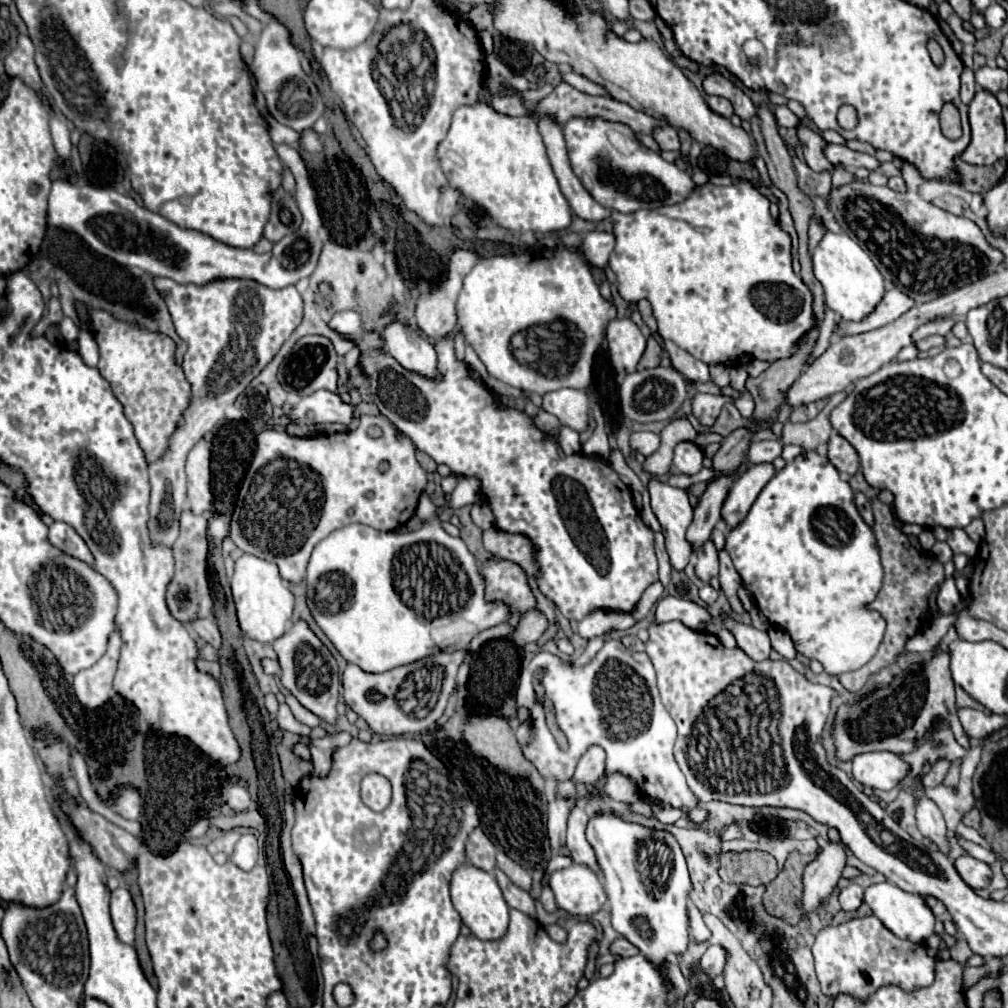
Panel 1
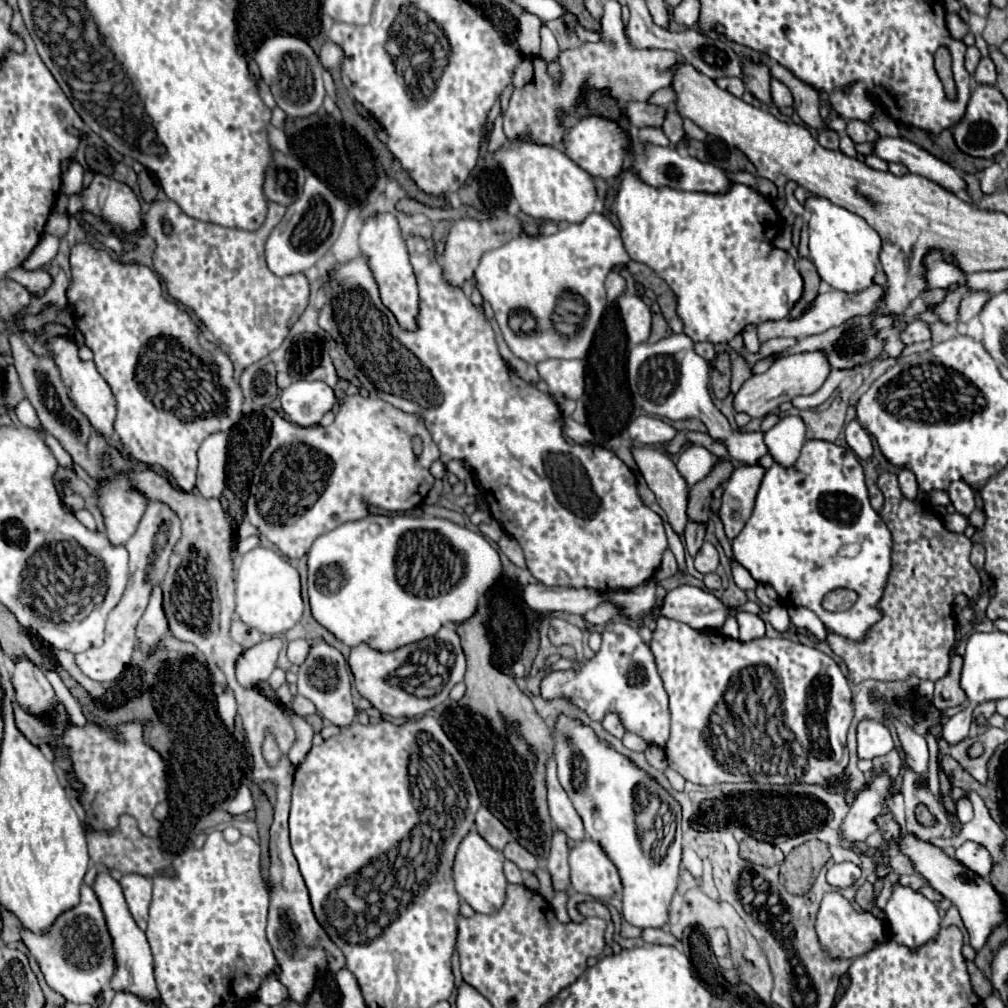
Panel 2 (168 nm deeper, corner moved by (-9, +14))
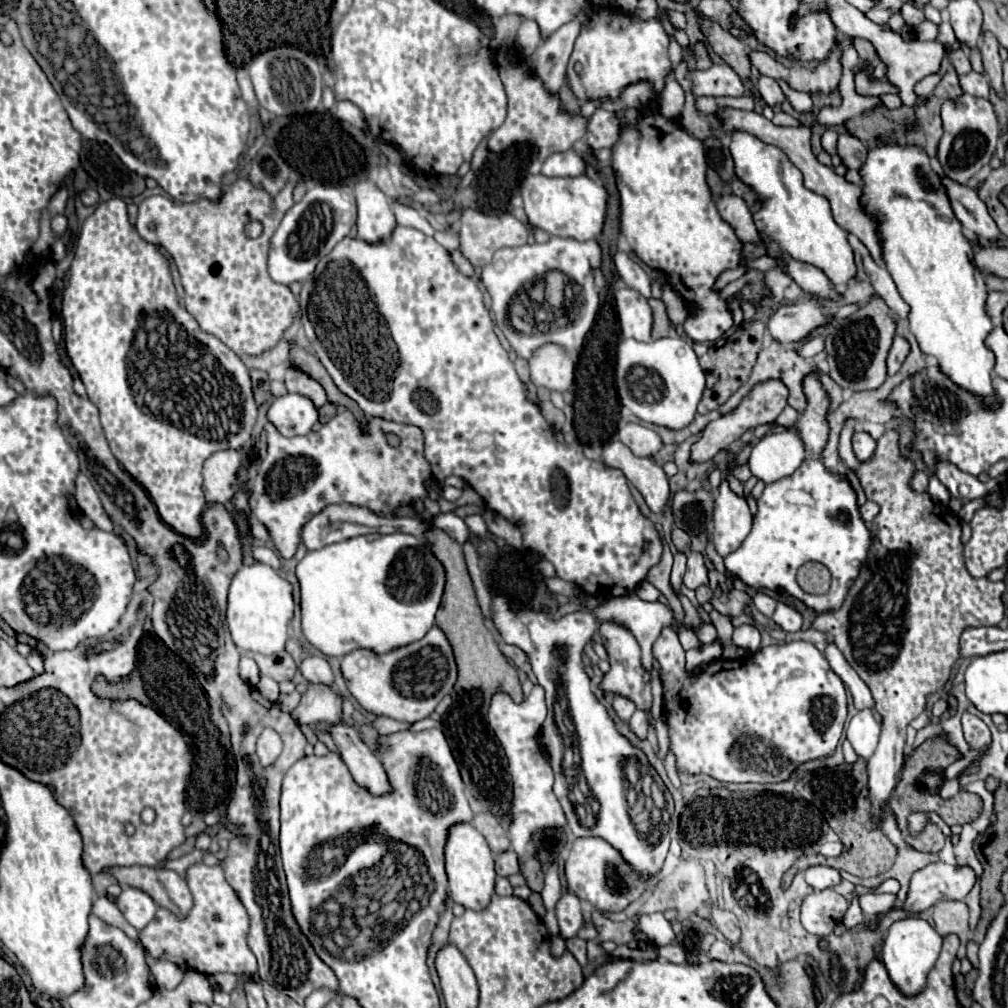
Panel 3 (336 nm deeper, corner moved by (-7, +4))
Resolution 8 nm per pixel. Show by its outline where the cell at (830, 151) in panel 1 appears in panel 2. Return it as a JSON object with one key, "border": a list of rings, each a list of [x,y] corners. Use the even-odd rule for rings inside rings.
{"border":[[[879,138],[875,144],[875,154],[885,162],[905,164],[909,172],[921,174],[953,194],[967,190],[963,176],[953,166],[905,138]]]}

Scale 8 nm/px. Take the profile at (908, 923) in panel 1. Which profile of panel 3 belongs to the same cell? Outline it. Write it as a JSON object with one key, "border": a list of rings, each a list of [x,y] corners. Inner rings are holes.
{"border":[[[907,916],[907,918],[891,924],[887,938],[885,938],[885,944],[883,944],[881,960],[889,972],[889,978],[895,982],[895,986],[903,994],[913,996],[923,990],[927,974],[939,958],[941,944],[943,944],[943,938],[935,932],[935,928],[927,920],[923,920],[919,916]]]}

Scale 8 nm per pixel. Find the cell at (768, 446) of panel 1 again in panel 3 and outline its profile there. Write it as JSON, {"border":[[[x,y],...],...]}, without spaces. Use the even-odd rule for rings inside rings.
{"border":[[[659,338],[651,342],[623,340],[617,352],[617,392],[623,402],[639,420],[665,426],[669,430],[687,428],[695,416],[697,406],[705,392],[705,372],[693,352],[693,344],[683,338]]]}

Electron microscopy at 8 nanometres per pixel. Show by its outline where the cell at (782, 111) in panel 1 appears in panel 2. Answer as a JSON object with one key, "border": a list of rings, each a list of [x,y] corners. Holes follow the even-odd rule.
{"border":[[[771,78],[771,100],[779,108],[793,106],[793,96],[791,96],[789,88],[785,84],[781,84],[779,80],[775,80],[775,78]]]}

